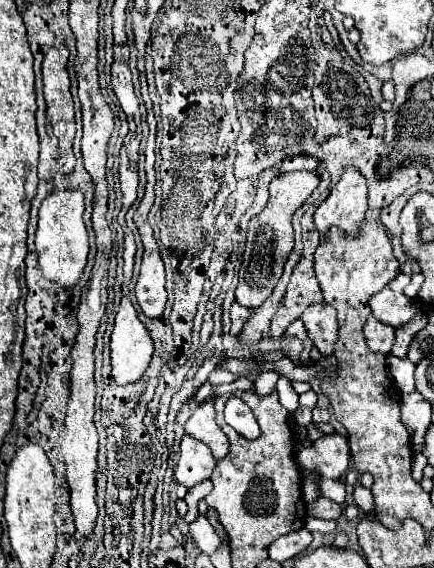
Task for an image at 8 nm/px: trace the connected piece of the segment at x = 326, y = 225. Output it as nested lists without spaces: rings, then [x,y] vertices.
[[[346,167],[338,185],[314,211],[314,225],[324,239],[330,227],[340,227],[350,237],[358,235],[368,209],[366,179],[354,169]]]

